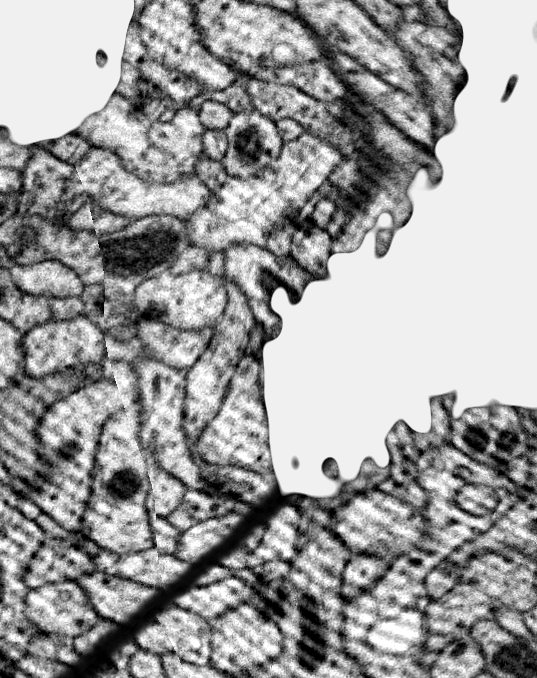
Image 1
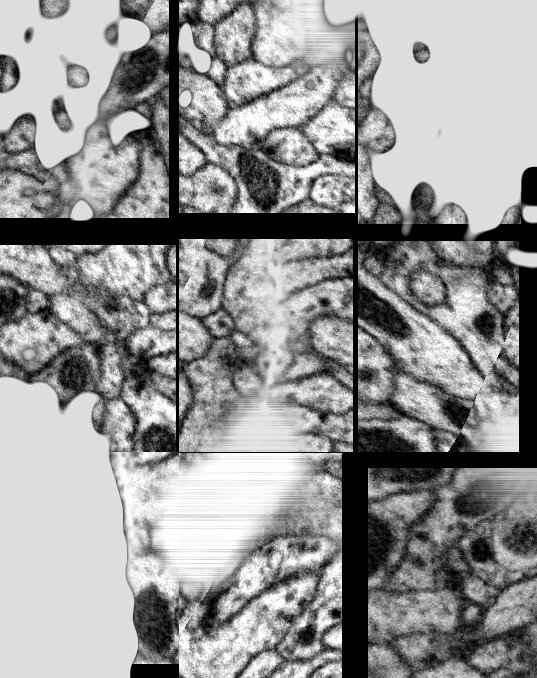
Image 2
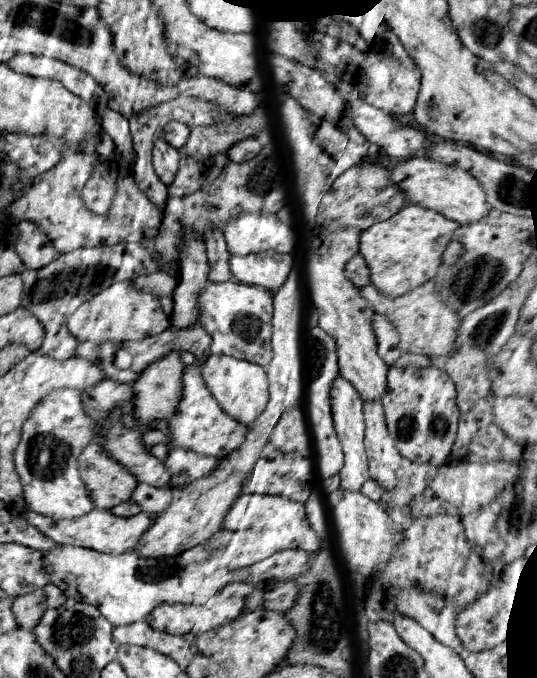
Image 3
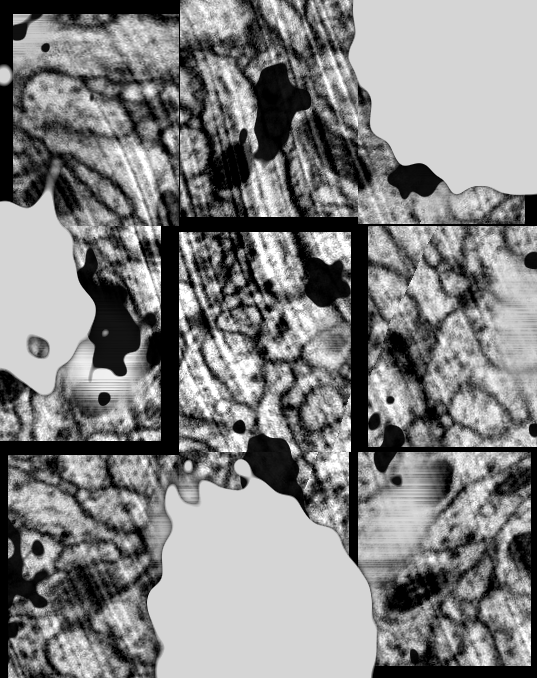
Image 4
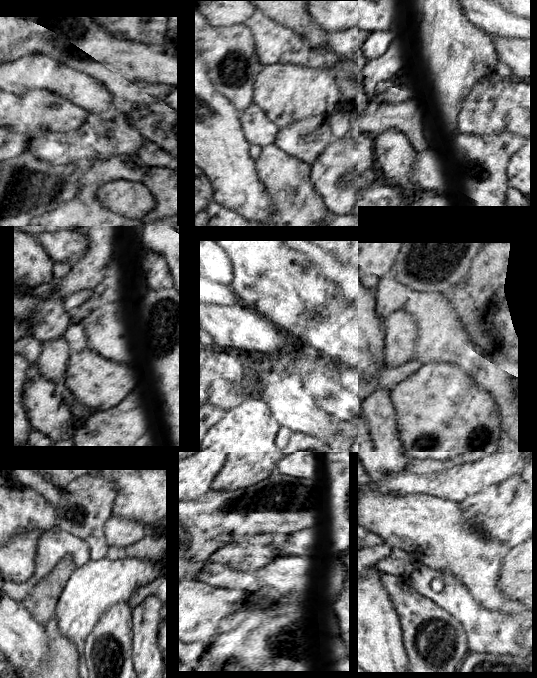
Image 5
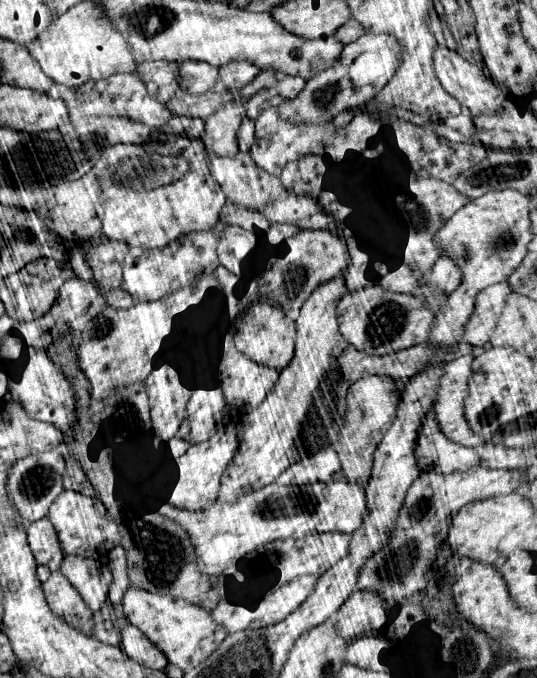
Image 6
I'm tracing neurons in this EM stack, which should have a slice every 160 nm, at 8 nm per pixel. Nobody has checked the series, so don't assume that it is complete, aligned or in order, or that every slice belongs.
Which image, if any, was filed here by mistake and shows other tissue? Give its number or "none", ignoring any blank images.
none

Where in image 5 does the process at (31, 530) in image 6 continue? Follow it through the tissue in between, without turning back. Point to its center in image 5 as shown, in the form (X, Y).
(262, 132)

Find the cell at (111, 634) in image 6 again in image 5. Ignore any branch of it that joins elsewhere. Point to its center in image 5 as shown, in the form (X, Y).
(340, 169)

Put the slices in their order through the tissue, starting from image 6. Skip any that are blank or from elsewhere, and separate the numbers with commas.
6, 5, 3, 1, 2, 4

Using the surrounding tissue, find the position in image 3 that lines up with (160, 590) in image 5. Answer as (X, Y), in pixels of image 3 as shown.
(140, 398)

